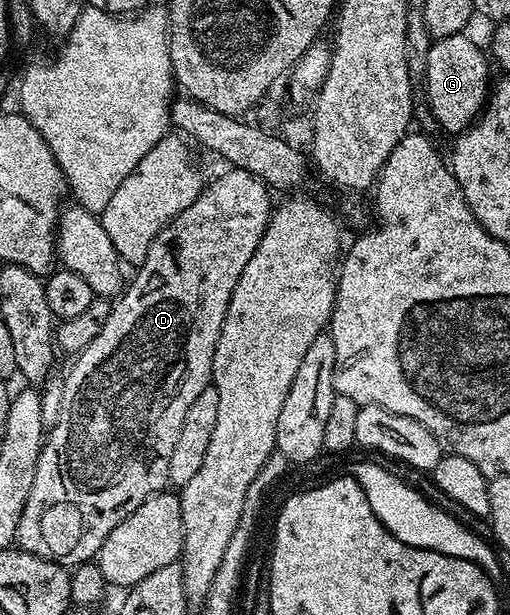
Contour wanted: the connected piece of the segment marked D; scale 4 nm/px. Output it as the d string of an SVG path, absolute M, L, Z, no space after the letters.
M239 167L226 169L226 172L224 172L219 179L214 179L211 183L209 180L209 182L203 186L200 197L196 197L196 201L192 201L192 205L188 205L188 209L184 209L184 213L180 213L176 216L176 218L158 234L156 241L152 241L152 249L148 249L148 257L144 257L141 267L133 272L134 280L132 280L131 283L129 280L128 286L123 290L120 298L111 306L110 312L108 313L108 321L104 321L104 329L100 329L100 334L91 341L88 345L88 349L78 352L76 358L71 362L75 363L71 365L70 372L64 375L64 397L60 405L60 421L56 421L56 429L52 429L45 436L42 452L36 465L36 477L32 477L32 493L28 493L28 501L24 505L20 525L18 526L16 543L21 550L44 557L48 561L58 563L67 569L73 569L77 567L79 563L89 563L97 556L100 545L104 545L104 537L108 537L108 533L112 533L112 529L116 529L116 525L120 525L120 521L124 521L124 517L128 517L128 513L136 513L136 509L140 509L140 505L144 505L144 501L148 501L148 497L152 497L157 491L163 490L163 488L170 483L168 465L172 458L172 449L176 449L176 437L180 437L180 429L184 429L184 417L188 417L188 409L191 408L192 401L196 401L196 397L200 397L200 393L204 393L204 389L211 386L212 361L216 353L216 341L220 337L220 329L224 325L224 317L226 316L226 310L230 304L232 293L236 289L236 281L240 281L240 273L244 273L244 265L248 265L248 261L252 261L252 253L256 253L256 245L260 245L260 237L264 237L264 229L270 220L272 202L270 203L269 194L271 195L271 192L268 190L266 184L263 183L261 179L256 178L252 173L248 173Z

